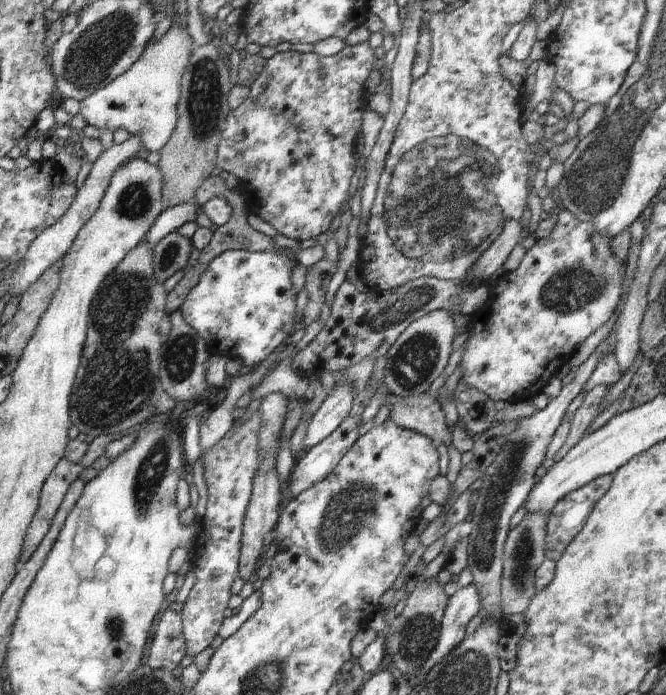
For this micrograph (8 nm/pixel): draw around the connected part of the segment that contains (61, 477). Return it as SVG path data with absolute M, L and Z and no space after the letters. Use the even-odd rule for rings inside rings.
M62 456L54 470L46 477L39 494L38 508L26 531L19 558L20 564L25 563L42 542L68 487L80 476L82 470L84 470L82 461L76 464Z

